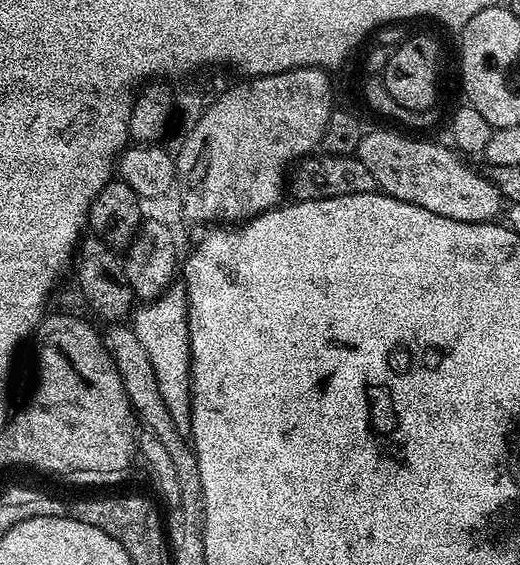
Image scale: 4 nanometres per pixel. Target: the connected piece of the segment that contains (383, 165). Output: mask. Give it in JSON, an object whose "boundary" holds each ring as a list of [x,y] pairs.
{"boundary":[[[390,130],[365,131],[357,144],[356,157],[369,174],[374,178],[377,187],[385,195],[398,198],[399,201],[410,202],[423,209],[425,212],[438,214],[441,219],[452,221],[464,221],[471,224],[489,223],[493,221],[499,210],[504,206],[504,200],[499,190],[487,175],[478,174],[468,166],[455,149],[430,142],[428,140],[416,140]]]}

